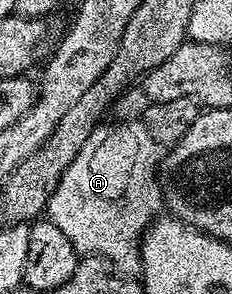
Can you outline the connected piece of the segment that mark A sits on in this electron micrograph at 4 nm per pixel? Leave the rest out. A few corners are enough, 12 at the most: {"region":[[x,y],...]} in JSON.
{"region":[[98,126],[46,216],[77,253],[141,271],[162,146]]}

